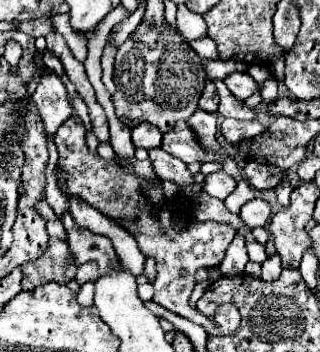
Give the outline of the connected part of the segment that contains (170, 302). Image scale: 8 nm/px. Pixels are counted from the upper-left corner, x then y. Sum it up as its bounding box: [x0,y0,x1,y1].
[54,116,240,336]

